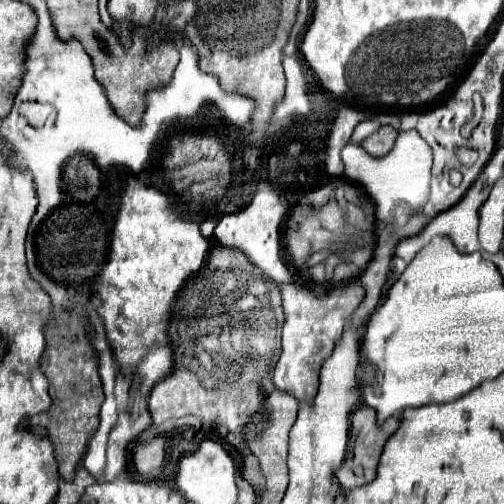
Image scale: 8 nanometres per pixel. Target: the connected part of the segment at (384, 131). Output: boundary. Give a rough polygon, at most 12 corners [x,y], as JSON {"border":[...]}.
{"border":[[382,126],[362,142],[370,156],[386,156],[396,140],[392,126]]}

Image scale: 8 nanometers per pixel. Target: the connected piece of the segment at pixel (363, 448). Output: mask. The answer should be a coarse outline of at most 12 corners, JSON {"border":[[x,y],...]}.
{"border":[[362,406],[350,416],[352,458],[336,470],[344,490],[376,478],[384,442],[400,418],[382,426]]}

